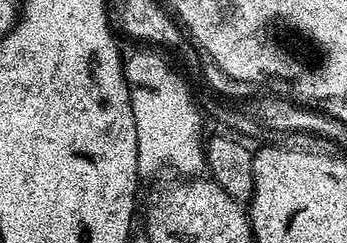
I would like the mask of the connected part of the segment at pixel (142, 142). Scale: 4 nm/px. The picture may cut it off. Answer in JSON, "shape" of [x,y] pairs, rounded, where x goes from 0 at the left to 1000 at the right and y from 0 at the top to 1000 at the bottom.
{"shape":[[[461,210],[395,214],[357,251],[372,358],[378,469],[389,469],[395,556],[395,720],[441,724],[473,691],[501,691],[533,733],[568,733],[594,704],[594,564],[579,564],[582,449],[556,416],[533,329],[461,230]]]}

